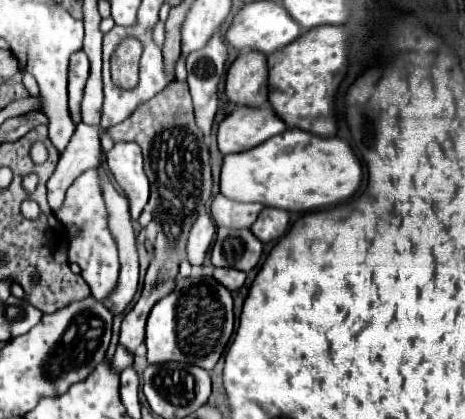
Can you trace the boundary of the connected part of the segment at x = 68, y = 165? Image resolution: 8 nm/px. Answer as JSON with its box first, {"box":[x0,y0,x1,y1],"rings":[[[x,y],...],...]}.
{"box":[47,122,103,212],"rings":[[[79,122],[65,154],[61,154],[59,164],[47,182],[49,206],[53,212],[59,212],[63,208],[65,192],[73,180],[87,168],[97,168],[101,164],[101,156],[103,152],[99,142],[99,126]]]}

